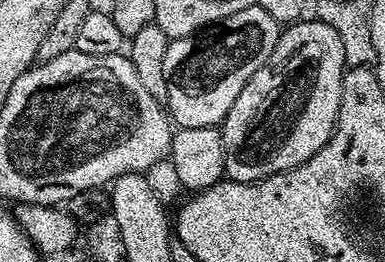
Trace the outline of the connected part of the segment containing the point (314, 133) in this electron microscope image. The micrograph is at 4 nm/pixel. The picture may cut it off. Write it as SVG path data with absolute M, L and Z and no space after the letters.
M315 17L290 24L280 34L269 61L265 61L265 65L261 65L261 69L249 77L245 89L237 93L237 101L233 101L222 121L226 178L232 183L255 183L259 179L293 169L316 155L335 132L346 67L345 49L335 29Z

